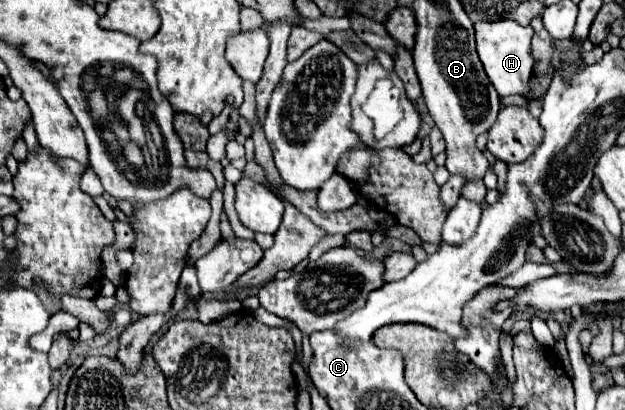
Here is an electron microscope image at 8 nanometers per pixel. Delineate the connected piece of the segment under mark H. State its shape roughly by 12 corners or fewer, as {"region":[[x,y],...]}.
{"region":[[476,23],[476,51],[500,97],[530,99],[532,27]]}

